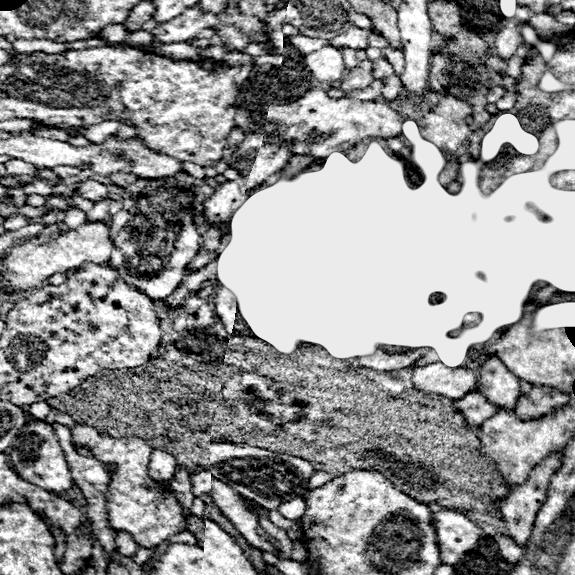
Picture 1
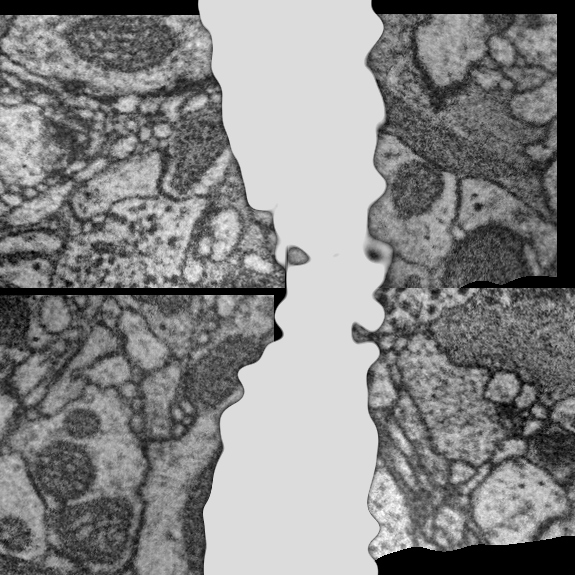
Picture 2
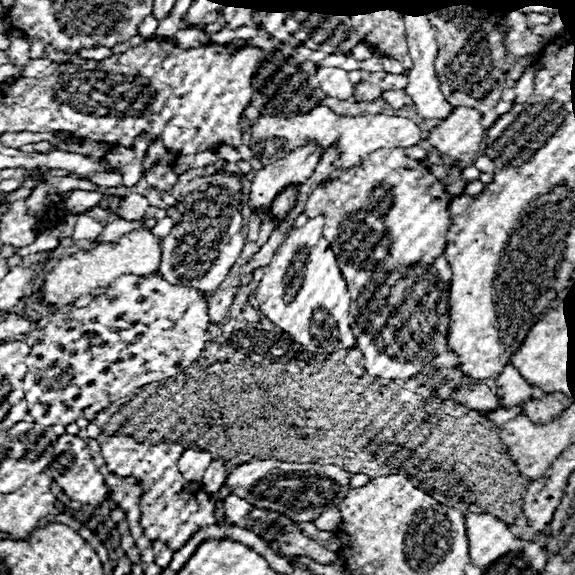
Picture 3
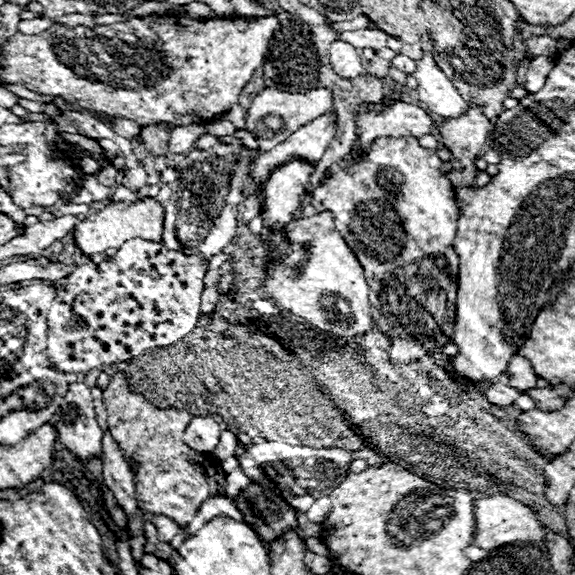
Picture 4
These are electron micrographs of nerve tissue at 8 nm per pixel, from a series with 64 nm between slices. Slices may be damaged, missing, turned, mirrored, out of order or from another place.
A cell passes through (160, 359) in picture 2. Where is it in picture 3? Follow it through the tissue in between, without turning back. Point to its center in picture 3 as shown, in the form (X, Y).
(423, 84)

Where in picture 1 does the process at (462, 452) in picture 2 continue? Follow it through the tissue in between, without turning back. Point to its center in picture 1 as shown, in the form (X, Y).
(144, 507)

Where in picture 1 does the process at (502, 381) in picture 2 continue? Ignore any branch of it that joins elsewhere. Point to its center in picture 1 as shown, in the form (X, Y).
(161, 470)

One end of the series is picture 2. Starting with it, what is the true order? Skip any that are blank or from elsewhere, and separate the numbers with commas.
2, 4, 3, 1

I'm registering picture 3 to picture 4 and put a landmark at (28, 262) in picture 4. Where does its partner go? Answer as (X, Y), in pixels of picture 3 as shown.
(1, 315)

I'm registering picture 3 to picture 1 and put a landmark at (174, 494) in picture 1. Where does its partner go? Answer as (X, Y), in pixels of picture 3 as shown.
(204, 496)

